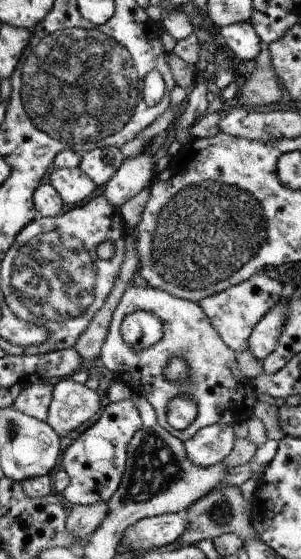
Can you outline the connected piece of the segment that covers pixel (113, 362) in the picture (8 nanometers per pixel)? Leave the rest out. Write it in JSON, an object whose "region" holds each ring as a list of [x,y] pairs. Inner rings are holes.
{"region":[[[129,285],[125,290],[117,308],[114,311],[112,321],[110,323],[108,334],[105,343],[102,345],[102,350],[99,359],[101,363],[107,367],[107,371],[113,373],[115,379],[129,386],[133,393],[139,393],[151,404],[151,407],[156,411],[157,423],[165,427],[170,434],[176,438],[186,442],[191,440],[201,428],[213,424],[231,424],[232,426],[242,421],[249,422],[254,415],[254,405],[258,401],[258,390],[253,385],[252,380],[241,375],[240,368],[237,365],[237,353],[228,345],[225,345],[220,333],[212,324],[211,319],[204,312],[204,309],[195,302],[182,300],[173,294],[166,291],[155,289],[151,286],[132,287]],[[136,311],[151,312],[163,321],[163,335],[159,341],[153,345],[146,347],[144,350],[132,351],[129,345],[120,332],[121,324],[127,315]],[[171,358],[181,358],[189,368],[190,380],[185,383],[183,380],[170,382],[164,374],[165,366]],[[189,394],[198,403],[198,414],[195,421],[186,427],[184,430],[176,430],[169,426],[167,421],[167,402],[176,395]]]}

